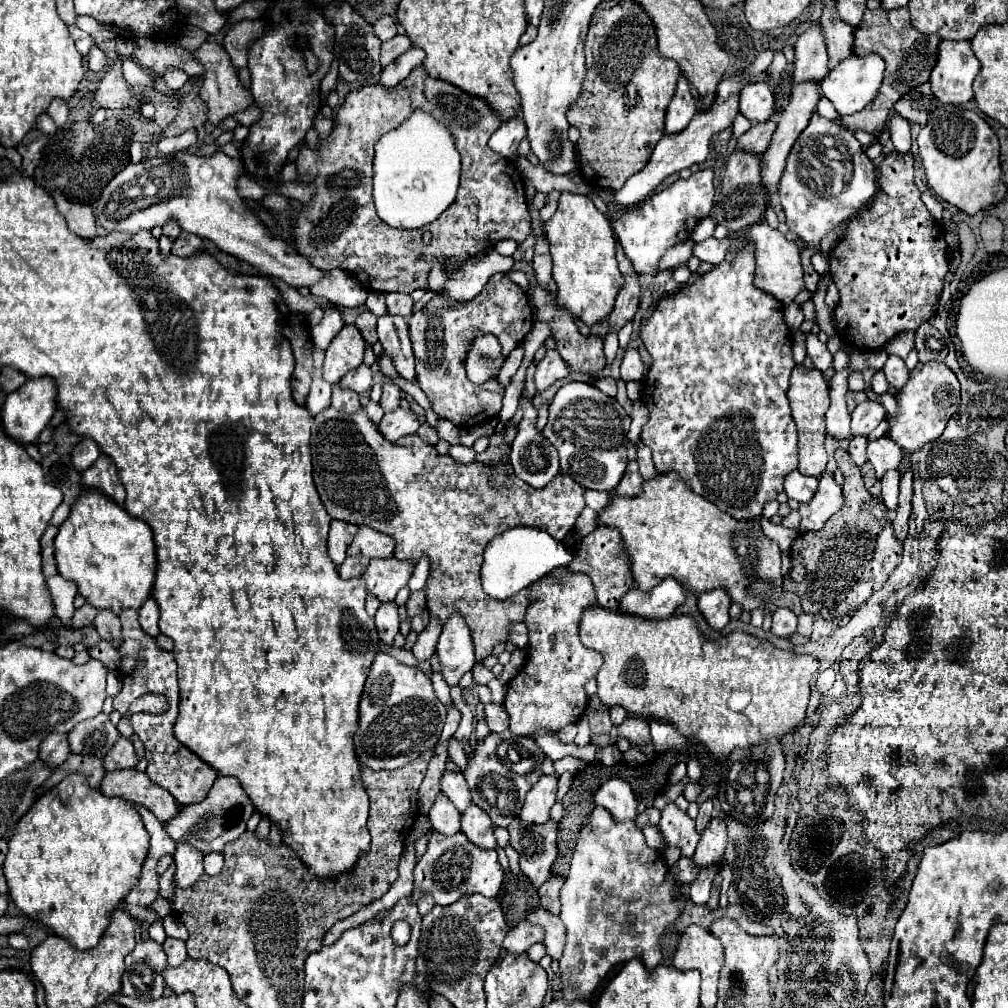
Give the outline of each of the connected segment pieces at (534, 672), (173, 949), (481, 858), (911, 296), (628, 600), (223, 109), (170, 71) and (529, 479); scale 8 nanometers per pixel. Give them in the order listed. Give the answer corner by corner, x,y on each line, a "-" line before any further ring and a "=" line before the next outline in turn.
558,568
552,572
552,576
542,578
532,588
532,604
526,612
526,624
530,630
530,644
528,644
528,660
522,668
522,672
508,682
506,698
504,698
504,710
510,718
510,730
514,736
526,736
536,738
540,732
558,732
566,724
574,724
580,720
580,716
586,710
588,694
584,690
584,684
594,678
602,666
602,654
586,648
580,642
578,636
578,624
580,616
586,606
596,606
596,594
592,580
586,574
572,574
566,568
=
166,938
162,944
166,956
168,956
168,966
180,966
188,954
186,954
186,944
182,940
174,940
174,938
=
432,832
428,838
426,854
418,860
414,868
414,892
412,900
418,900
422,892
434,896
436,904
448,906
454,904
462,896
482,894
482,896
496,896
504,882
504,870
498,864
496,850
482,850
470,840
466,834
442,836
440,832
=
890,152
882,160
878,192
872,204
848,222
844,240
830,252
828,258
830,278
840,292
840,302
834,308
834,320
840,330
840,338
848,344
864,350
880,350
900,332
916,332
922,322
936,316
940,308
944,276
948,274
948,244
944,240
942,224
932,218
920,200
920,190
914,182
912,154
=
664,578
650,592
644,592
638,588
632,588
630,592
626,592
618,610
638,618
660,620
660,618
672,616
686,596
688,596
686,588
682,588
674,578
=
204,42
204,44
194,52
194,56
196,56
196,60
200,60
200,62
204,64
204,68
206,68
204,80
202,80
202,88
200,88
200,96
202,96
202,100
206,102
206,106
210,108
208,120
212,122
214,128
216,128
224,118
234,116
234,114
238,114
238,112
242,112
242,110
246,110
248,106
254,104
252,94
250,94
250,92
242,86
242,82
238,80
236,70
234,70
234,66
232,66
232,62
230,62
230,56
226,54
226,50
224,50
220,44
216,44
216,42
=
166,68
164,70
164,82
172,88
172,90
180,90
186,82
190,80
190,76
186,72
182,72
180,68
=
520,398
520,404
524,406
524,416
518,436
510,446
510,462
520,480
534,488
542,488
560,472
558,452
536,428
534,406
526,398

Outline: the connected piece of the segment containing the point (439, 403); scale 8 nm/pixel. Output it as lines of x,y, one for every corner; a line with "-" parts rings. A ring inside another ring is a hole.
494,274
484,292
480,292
474,300
458,304
452,300
442,300
442,296
434,296
426,308
412,314
408,324
416,356
418,386
424,390
434,412
456,426
472,426
480,418
498,416
504,388
496,380
492,380
492,386
474,386
466,376
464,360
470,344
484,334
498,338
504,358
508,358
508,354
524,342
526,334
534,326
526,292
522,292
518,284
508,278
508,274

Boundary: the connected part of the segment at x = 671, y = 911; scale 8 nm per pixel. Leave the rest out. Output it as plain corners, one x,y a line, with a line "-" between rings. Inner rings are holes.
596,806
590,822
578,836
578,844
570,862
570,874
560,890
560,920
566,926
566,946
560,958
560,982
564,1000
590,1000
606,978
606,974
616,966
632,958
640,958
650,972
660,966
660,936
666,926
674,924
684,908
684,898
678,892
678,884
668,870
662,854
646,846
644,834
634,822
614,822
610,812

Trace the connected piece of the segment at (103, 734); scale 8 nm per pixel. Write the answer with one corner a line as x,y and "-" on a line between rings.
102,712
96,718
90,718
86,722
76,724
68,732
68,744
72,754
88,754
88,756
106,756
110,748
114,746
114,740
118,740
120,734
116,726
110,722
110,718

